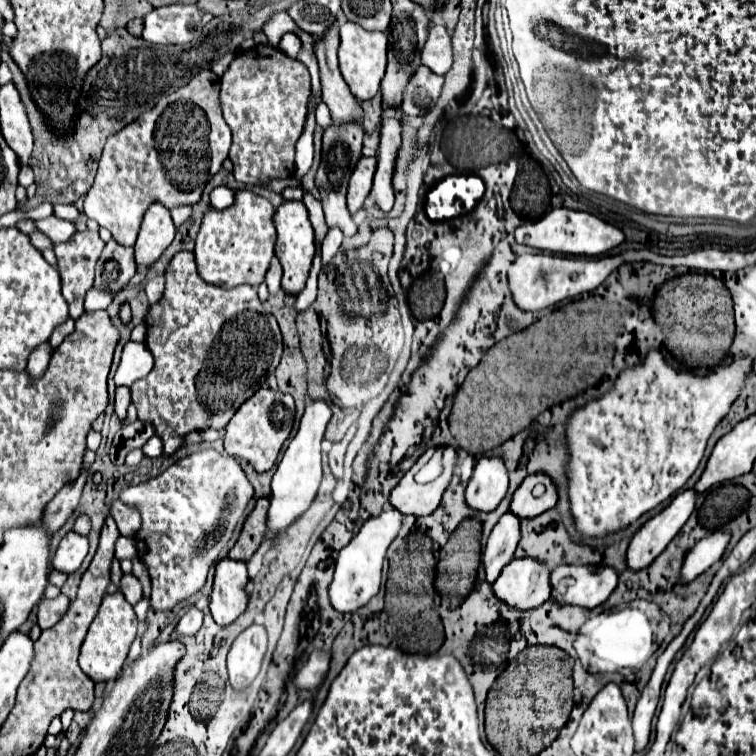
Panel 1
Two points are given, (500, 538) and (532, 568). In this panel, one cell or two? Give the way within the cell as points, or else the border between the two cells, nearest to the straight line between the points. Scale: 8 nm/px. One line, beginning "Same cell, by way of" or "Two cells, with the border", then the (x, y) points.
Two cells, with the border (492, 584), (501, 574), (503, 567), (511, 559), (517, 557)

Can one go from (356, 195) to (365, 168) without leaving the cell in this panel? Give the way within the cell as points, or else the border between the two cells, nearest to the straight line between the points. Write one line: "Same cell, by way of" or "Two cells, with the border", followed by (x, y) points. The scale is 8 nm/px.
Same cell, by way of (359, 182)

